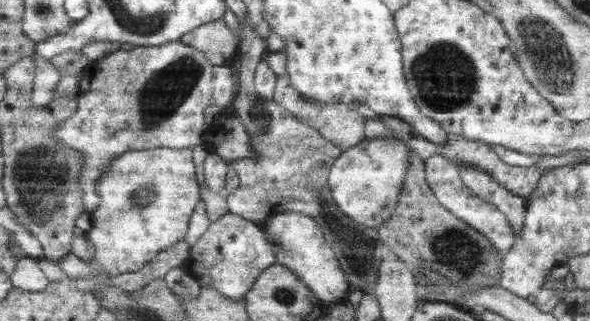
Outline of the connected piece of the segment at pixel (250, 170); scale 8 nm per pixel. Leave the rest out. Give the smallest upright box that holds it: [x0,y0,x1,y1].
[227,23,388,290]

